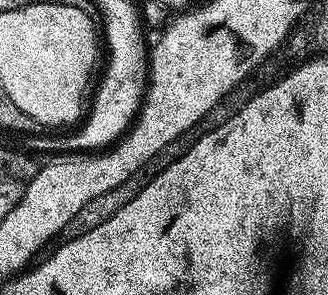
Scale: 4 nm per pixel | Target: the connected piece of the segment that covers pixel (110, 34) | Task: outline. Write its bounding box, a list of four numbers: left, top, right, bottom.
[46,21,148,153]

